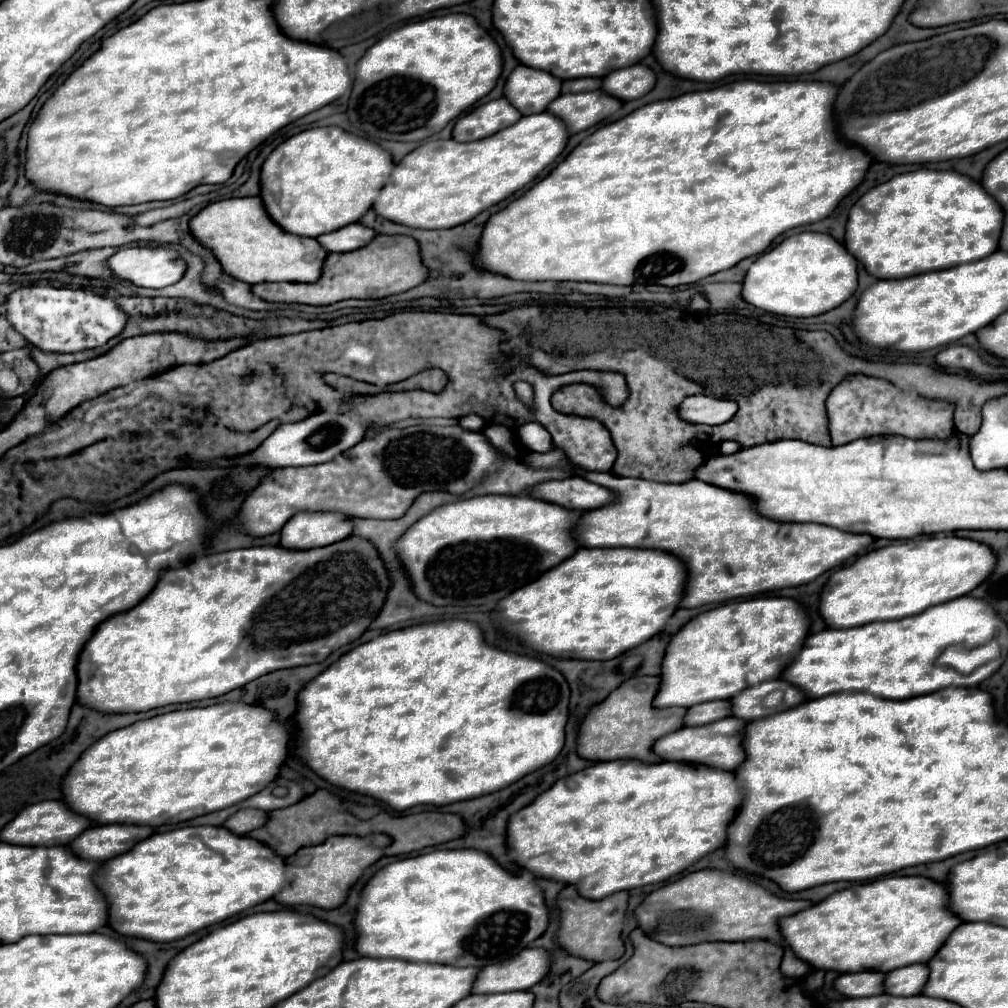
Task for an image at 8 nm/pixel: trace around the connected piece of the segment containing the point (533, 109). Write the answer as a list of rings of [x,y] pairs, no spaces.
[[[518,65],[506,81],[506,99],[522,113],[542,113],[560,95],[562,81],[546,71]]]

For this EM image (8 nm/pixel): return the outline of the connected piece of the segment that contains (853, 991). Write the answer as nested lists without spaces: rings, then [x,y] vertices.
[[[860,971],[860,973],[844,973],[834,981],[834,989],[846,997],[870,997],[882,995],[886,973],[880,971]]]

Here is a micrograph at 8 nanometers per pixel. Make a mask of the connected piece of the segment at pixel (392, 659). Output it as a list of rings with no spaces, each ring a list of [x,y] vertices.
[[[444,619],[434,623],[420,623],[412,627],[404,627],[398,631],[384,633],[368,643],[362,643],[348,653],[344,653],[336,663],[332,663],[326,671],[322,671],[316,679],[312,679],[298,695],[298,711],[294,715],[296,721],[296,741],[292,753],[306,761],[312,771],[316,771],[326,781],[346,787],[350,791],[358,791],[380,801],[386,801],[392,809],[404,811],[412,805],[448,805],[464,799],[474,799],[480,795],[488,795],[500,791],[524,775],[552,763],[564,747],[564,727],[568,721],[568,701],[570,687],[566,677],[554,669],[552,665],[512,651],[502,651],[490,643],[486,643],[482,629],[472,621],[460,619]]]

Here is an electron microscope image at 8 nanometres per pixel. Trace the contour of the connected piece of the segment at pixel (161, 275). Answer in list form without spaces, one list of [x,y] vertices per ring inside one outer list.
[[[128,247],[128,249],[120,249],[118,253],[114,253],[108,263],[106,263],[112,273],[120,279],[128,279],[132,281],[134,285],[140,285],[140,287],[166,287],[166,285],[172,285],[176,281],[182,279],[184,271],[186,271],[186,261],[170,247]]]

